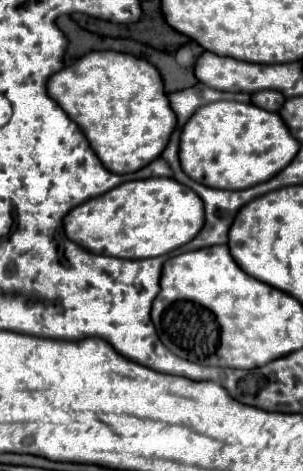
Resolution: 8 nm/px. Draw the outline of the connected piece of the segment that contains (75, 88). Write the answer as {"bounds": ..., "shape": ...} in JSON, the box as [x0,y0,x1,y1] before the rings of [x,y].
{"bounds":[48,52,176,174],"shape":[[[88,52],[74,64],[48,78],[48,96],[60,104],[72,122],[78,124],[90,148],[106,170],[128,174],[156,160],[168,144],[176,126],[176,116],[162,88],[158,70],[130,54]]]}

